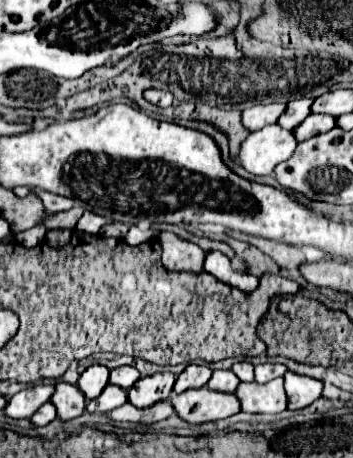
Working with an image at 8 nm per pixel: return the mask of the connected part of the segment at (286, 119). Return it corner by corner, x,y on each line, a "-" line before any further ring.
297,98
291,100
285,108
285,112
281,114
281,118
277,120
277,124
281,124
281,128
291,130
297,124
301,124
305,120
305,116
309,116
309,108
311,108
311,98

